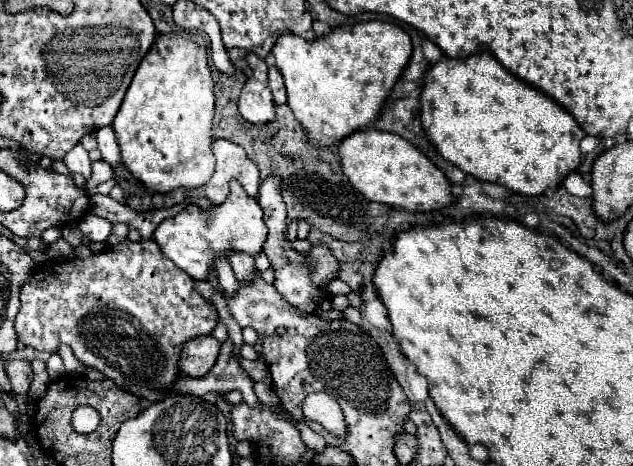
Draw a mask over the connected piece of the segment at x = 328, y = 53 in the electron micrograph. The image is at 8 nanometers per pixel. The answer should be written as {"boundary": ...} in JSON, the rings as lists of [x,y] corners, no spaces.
{"boundary":[[[368,21],[350,29],[336,27],[330,35],[314,41],[282,33],[272,55],[286,83],[288,107],[304,127],[308,143],[336,149],[346,135],[368,127],[380,117],[382,105],[410,61],[412,43],[402,27]]]}

